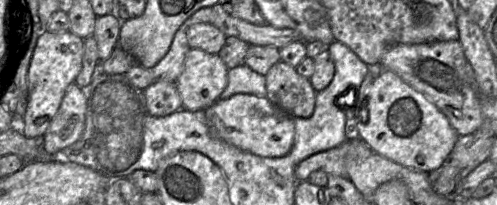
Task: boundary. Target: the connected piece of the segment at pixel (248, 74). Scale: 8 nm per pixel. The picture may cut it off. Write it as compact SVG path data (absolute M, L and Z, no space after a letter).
M245 64L229 69L227 73L227 85L219 96L219 99L228 99L236 94L267 97L265 76L256 73Z

